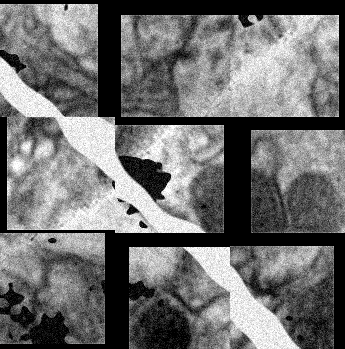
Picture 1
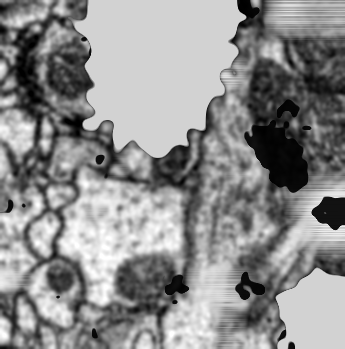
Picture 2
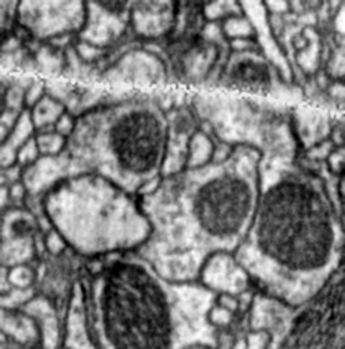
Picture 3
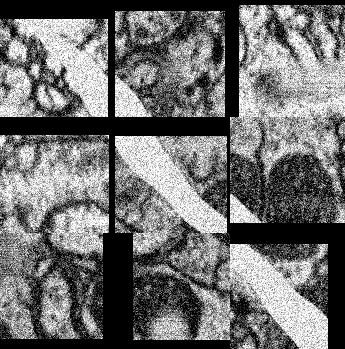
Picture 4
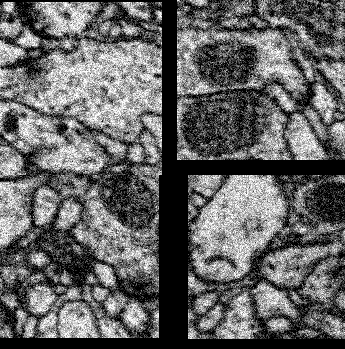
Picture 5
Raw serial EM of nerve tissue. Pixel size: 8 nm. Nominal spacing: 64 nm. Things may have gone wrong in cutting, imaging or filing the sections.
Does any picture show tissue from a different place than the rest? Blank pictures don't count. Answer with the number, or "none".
2

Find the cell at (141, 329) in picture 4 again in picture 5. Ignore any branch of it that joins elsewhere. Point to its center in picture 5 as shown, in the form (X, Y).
(329, 204)

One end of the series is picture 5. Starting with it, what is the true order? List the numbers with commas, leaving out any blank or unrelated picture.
5, 1, 4, 3

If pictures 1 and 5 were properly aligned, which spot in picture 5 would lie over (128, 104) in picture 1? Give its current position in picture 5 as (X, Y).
(75, 210)

